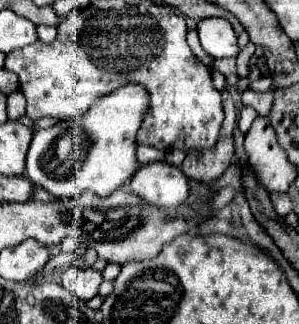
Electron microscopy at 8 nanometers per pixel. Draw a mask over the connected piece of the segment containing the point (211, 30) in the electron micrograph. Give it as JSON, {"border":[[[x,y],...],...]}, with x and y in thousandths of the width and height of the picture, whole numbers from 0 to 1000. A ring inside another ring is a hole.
{"border":[[[689,56],[662,68],[662,117],[676,148],[716,179],[769,179],[796,173],[803,148],[789,136],[796,111],[776,80],[749,56]]]}

